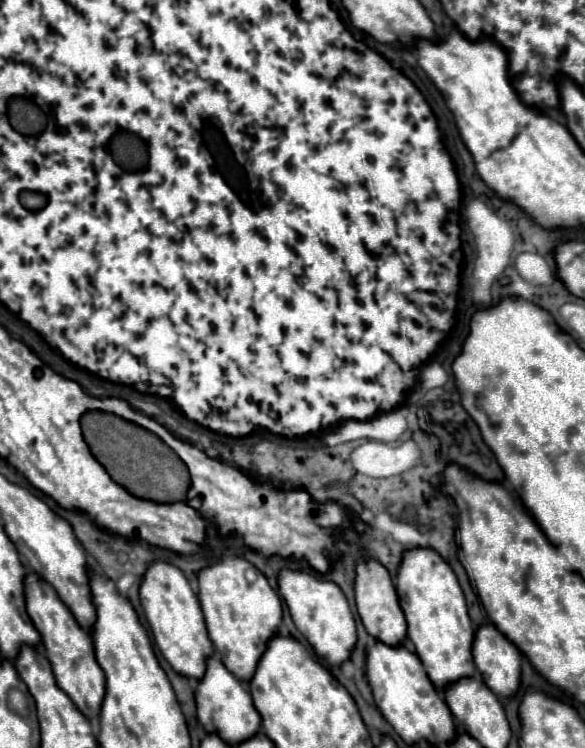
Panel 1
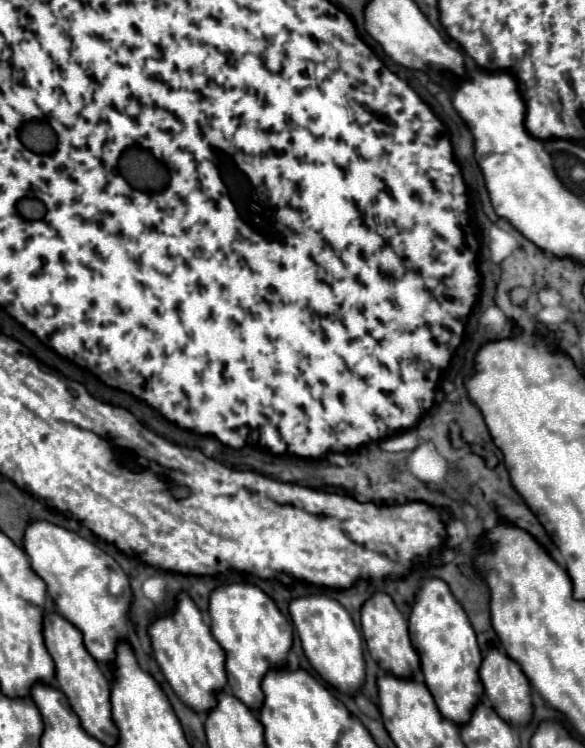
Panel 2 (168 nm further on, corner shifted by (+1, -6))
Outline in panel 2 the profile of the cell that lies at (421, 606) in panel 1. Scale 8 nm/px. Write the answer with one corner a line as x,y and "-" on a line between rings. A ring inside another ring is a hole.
424,579
410,613
410,639
420,655
426,687
430,689
440,713
454,723
468,723
474,707
484,697
484,685
478,669
482,653
476,633
462,609
442,579

